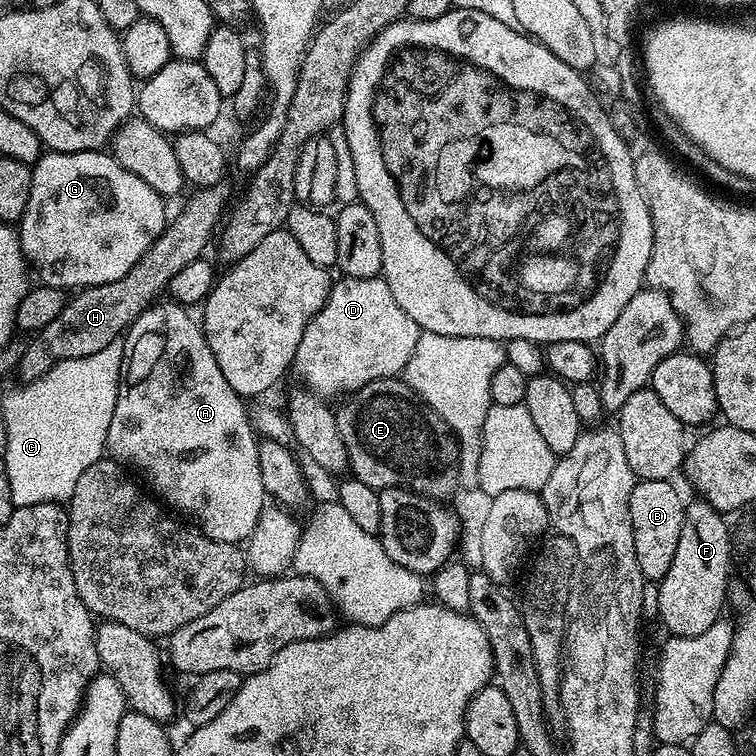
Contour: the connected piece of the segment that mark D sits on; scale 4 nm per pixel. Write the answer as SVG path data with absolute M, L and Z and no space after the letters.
M380 276L340 278L298 342L294 372L304 379L303 387L319 397L339 397L375 380L399 377L418 346L421 331L414 318L394 302L390 286Z

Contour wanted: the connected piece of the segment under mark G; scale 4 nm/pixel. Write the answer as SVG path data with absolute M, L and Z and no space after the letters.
M104 150L94 152L54 152L45 151L35 164L31 165L32 181L30 182L30 202L26 202L24 216L18 222L18 235L20 238L20 249L24 252L24 259L40 275L40 284L48 284L51 288L62 288L65 290L81 290L86 288L102 286L104 283L117 282L124 274L149 250L159 235L162 234L170 221L170 212L164 209L165 197L160 196L138 174L126 170L114 157Z

